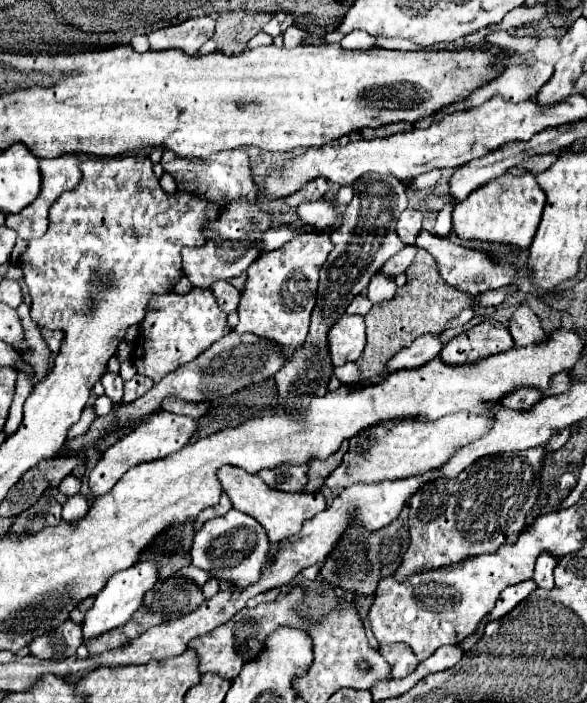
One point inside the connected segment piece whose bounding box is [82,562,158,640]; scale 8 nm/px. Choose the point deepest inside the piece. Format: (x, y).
(121, 597)

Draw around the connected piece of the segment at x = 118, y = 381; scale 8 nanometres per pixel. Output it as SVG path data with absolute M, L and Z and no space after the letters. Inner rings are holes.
M106 370L106 374L102 376L102 386L106 390L106 396L116 400L118 404L122 402L122 384L124 384L124 380L120 374L112 374L110 370Z

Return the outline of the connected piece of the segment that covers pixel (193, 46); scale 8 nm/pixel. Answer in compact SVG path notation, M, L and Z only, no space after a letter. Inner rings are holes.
M212 16L188 18L182 24L160 28L160 30L148 34L148 42L150 42L152 50L180 48L186 54L198 54L200 46L212 38L215 27L216 21Z

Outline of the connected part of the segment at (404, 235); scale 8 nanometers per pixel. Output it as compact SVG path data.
M406 208L396 222L396 234L406 244L414 244L414 238L418 236L420 228L422 228L422 212L416 208Z

